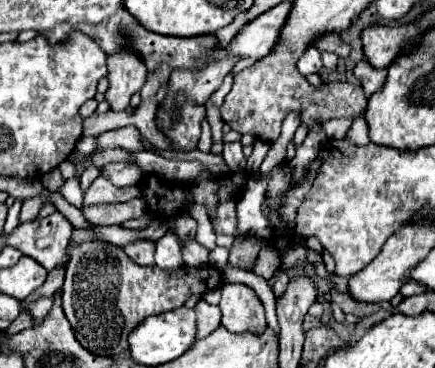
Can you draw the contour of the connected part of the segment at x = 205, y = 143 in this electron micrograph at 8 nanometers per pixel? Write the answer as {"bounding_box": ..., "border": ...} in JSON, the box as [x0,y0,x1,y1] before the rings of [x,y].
{"bounding_box":[197,118,212,152],"border":[[[205,118],[205,120],[201,122],[201,136],[197,148],[202,152],[210,152],[212,145],[211,126],[209,126],[209,122],[207,122],[207,118]]]}

